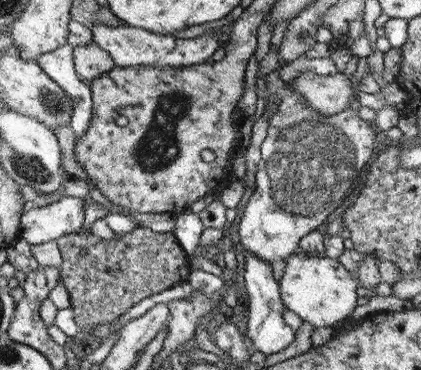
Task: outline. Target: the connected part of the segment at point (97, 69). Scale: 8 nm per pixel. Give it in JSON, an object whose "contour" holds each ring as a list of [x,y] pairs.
{"contour":[[[94,42],[87,47],[74,47],[73,64],[81,79],[93,82],[115,67],[111,57]]]}

